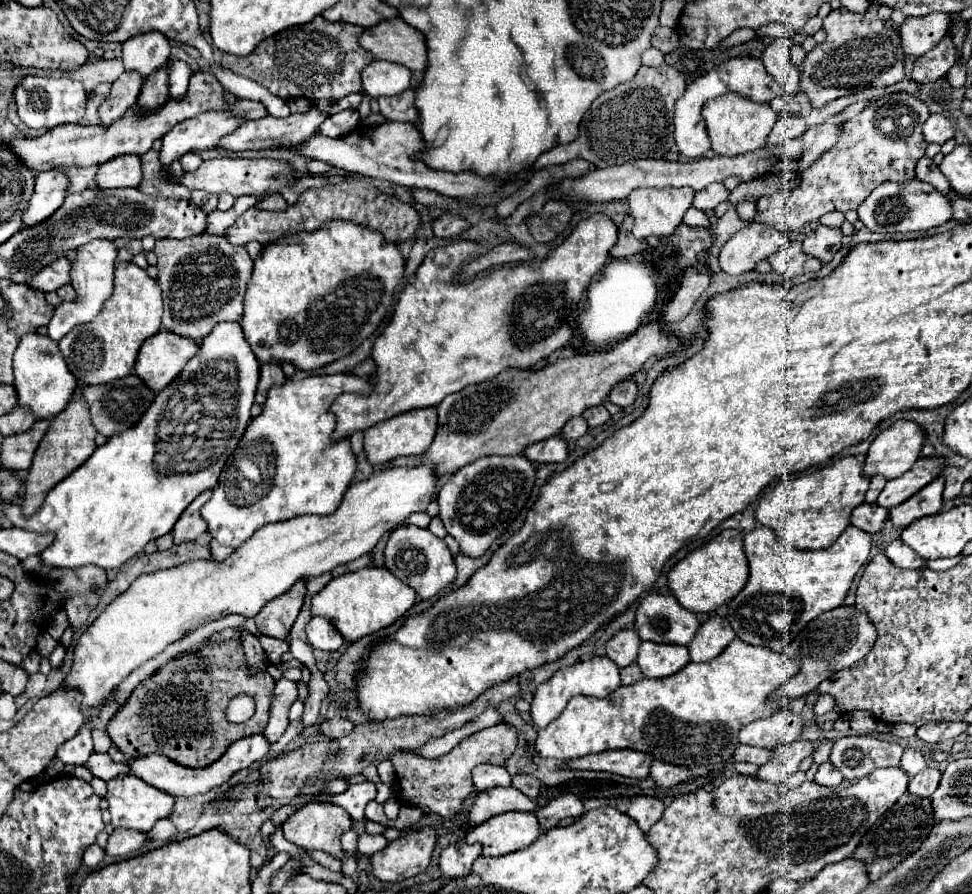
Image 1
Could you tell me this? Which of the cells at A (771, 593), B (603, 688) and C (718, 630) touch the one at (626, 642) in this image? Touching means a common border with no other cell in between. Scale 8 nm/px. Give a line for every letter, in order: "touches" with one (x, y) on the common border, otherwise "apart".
A: apart
B: touches (612, 661)
C: apart

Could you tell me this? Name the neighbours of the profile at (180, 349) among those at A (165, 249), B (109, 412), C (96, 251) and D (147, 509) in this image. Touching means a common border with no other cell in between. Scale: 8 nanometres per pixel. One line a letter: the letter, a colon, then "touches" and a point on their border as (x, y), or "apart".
A: touches (180, 335)
B: touches (144, 382)
C: apart
D: touches (181, 369)

